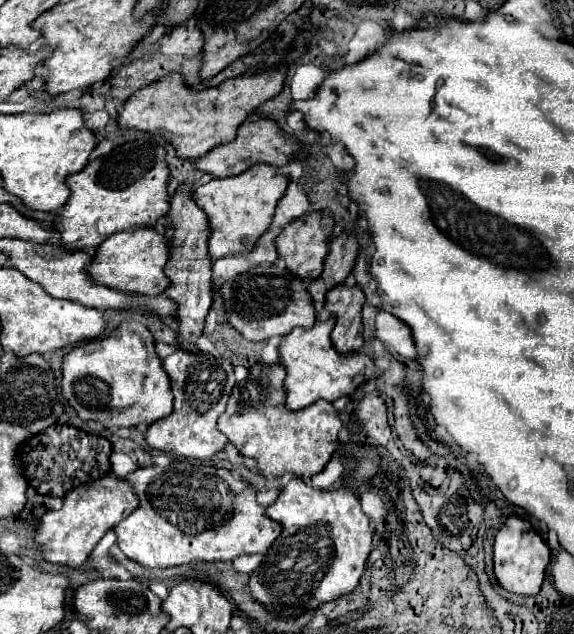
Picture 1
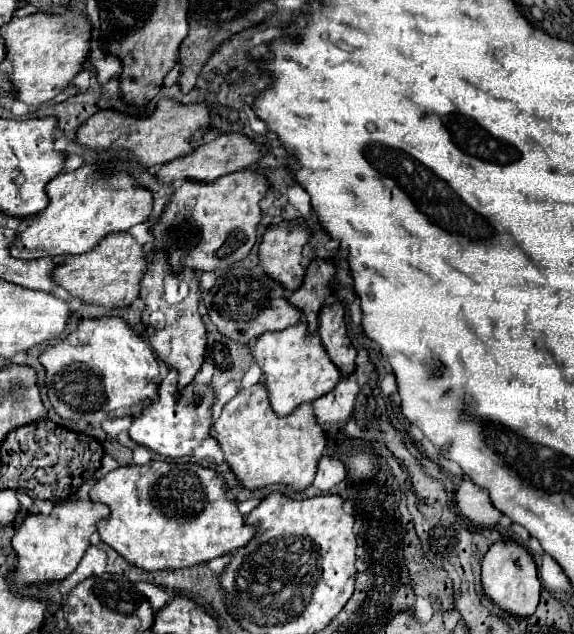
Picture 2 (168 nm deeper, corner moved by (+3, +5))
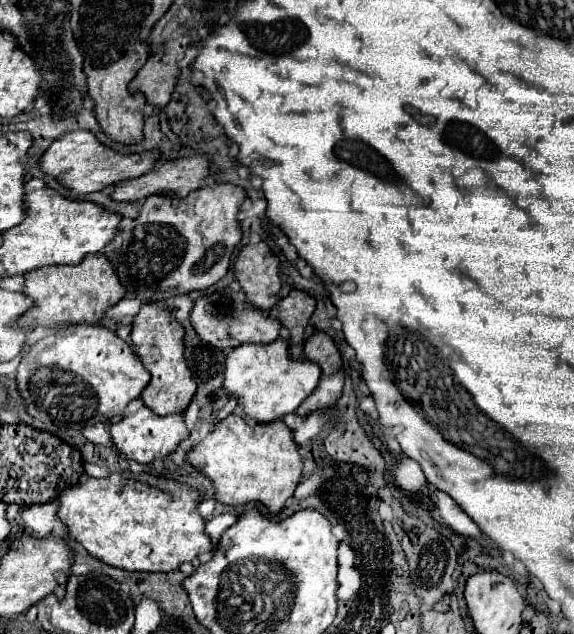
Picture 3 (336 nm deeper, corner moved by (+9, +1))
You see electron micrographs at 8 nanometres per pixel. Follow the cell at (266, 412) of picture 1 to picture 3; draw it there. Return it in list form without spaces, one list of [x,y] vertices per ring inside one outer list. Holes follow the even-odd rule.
[[[238,414],[220,420],[216,428],[186,454],[186,460],[212,478],[216,498],[222,504],[240,506],[246,502],[262,502],[272,514],[294,494],[304,468],[294,434],[282,420],[250,424]]]

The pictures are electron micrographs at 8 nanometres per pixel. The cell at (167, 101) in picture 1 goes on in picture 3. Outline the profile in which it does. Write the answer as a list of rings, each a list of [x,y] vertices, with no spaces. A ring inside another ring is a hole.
[[[74,130],[64,136],[60,136],[42,156],[40,166],[48,176],[56,176],[66,188],[70,188],[76,196],[90,194],[94,190],[102,190],[106,186],[112,186],[122,180],[138,178],[154,168],[154,164],[160,160],[160,150],[144,150],[136,154],[124,154],[118,152],[106,144],[102,144],[94,132],[90,130]]]

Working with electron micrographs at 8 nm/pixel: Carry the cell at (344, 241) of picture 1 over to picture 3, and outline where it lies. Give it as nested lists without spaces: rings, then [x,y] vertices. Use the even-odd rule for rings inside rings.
[[[292,288],[288,296],[284,296],[268,314],[272,318],[278,318],[282,326],[290,330],[290,354],[298,360],[302,358],[302,346],[304,346],[304,332],[308,326],[308,320],[316,308],[314,296]]]

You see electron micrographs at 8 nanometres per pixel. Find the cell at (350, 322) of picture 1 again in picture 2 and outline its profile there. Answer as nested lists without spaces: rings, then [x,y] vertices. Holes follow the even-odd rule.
[[[340,302],[324,306],[318,322],[320,322],[318,334],[320,334],[322,346],[326,348],[330,360],[338,366],[342,376],[350,376],[356,368],[356,364],[354,364],[356,350],[346,332],[344,306]]]

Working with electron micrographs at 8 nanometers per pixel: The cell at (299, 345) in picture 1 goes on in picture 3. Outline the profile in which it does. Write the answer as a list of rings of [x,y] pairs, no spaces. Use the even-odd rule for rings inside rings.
[[[278,338],[270,344],[242,344],[226,356],[224,388],[238,398],[248,418],[256,422],[274,422],[296,412],[298,406],[316,390],[322,370],[312,360],[294,360],[288,340]]]

